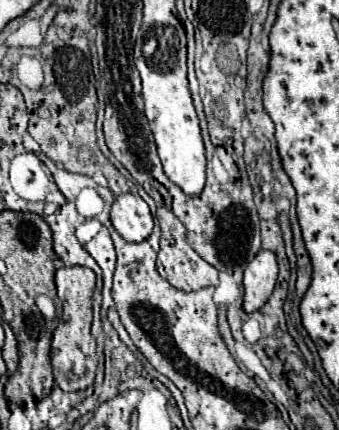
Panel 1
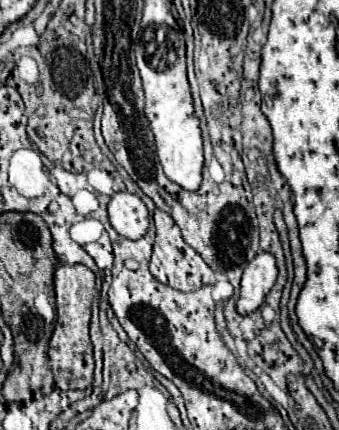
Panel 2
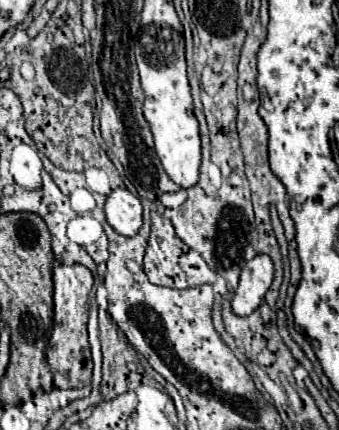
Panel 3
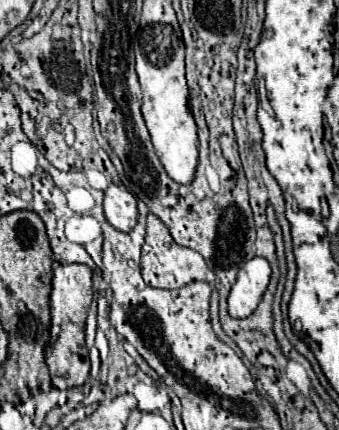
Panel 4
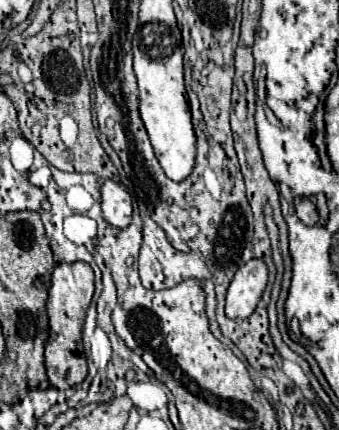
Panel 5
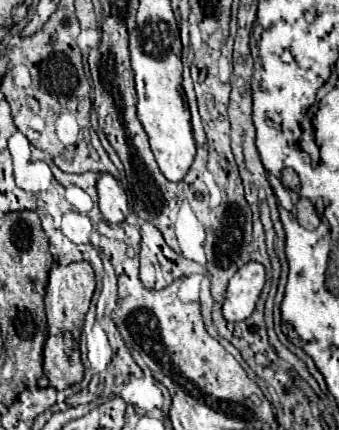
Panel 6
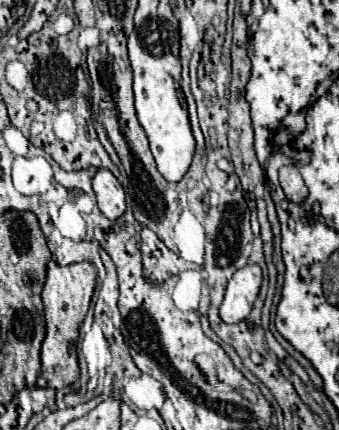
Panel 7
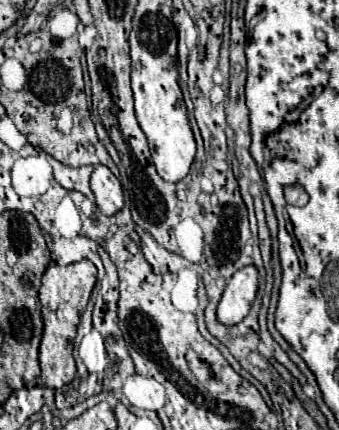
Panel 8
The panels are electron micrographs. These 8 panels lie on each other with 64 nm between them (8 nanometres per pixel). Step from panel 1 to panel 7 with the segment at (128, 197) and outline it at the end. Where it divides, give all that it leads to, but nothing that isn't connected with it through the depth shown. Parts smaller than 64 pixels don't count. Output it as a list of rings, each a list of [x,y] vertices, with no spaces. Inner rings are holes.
[[[100,168],[94,176],[94,194],[98,208],[108,220],[118,220],[126,212],[126,198],[122,184],[106,168]]]

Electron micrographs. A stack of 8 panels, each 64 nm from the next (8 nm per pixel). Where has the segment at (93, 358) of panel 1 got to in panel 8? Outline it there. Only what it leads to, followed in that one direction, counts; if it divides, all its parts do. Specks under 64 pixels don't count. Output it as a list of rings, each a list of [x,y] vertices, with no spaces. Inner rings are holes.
[[[80,260],[68,266],[58,266],[50,262],[42,286],[40,286],[40,306],[44,316],[44,334],[40,342],[40,378],[50,388],[62,388],[76,378],[76,362],[72,356],[72,342],[76,338],[76,328],[82,312],[90,300],[90,292],[96,282],[96,266],[90,260]]]

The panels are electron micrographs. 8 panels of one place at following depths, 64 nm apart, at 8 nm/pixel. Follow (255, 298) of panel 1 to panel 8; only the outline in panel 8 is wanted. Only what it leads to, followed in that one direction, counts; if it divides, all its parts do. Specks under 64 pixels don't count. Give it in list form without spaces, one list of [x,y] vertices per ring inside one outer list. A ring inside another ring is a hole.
[[[244,266],[228,280],[222,300],[218,304],[218,320],[226,326],[234,326],[246,318],[258,292],[258,270],[256,266]]]

